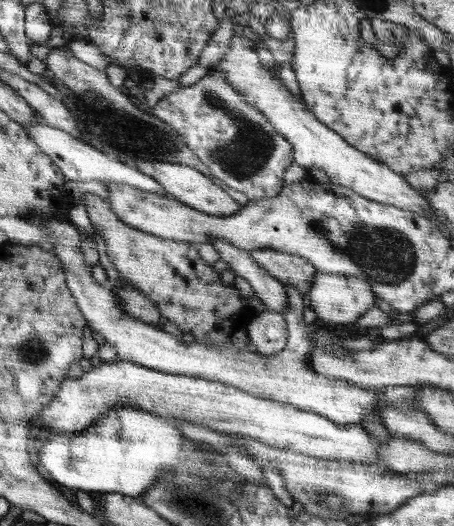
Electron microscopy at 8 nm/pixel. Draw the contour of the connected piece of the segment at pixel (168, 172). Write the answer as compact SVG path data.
M140 160L133 164L138 168L138 171L153 177L160 187L164 187L164 193L171 198L175 198L181 204L194 208L199 212L208 214L208 216L214 216L214 218L226 218L226 216L232 216L238 212L241 208L244 208L238 204L228 193L214 183L212 183L206 175L197 172L194 168L188 165L182 164L170 164L168 162L146 162L146 160Z

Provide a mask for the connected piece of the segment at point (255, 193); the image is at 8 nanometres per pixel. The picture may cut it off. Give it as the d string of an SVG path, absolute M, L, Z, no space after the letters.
M220 69L209 72L190 86L181 87L162 97L152 109L152 114L178 133L186 147L194 151L204 166L208 166L210 174L232 190L243 192L250 201L272 198L283 189L284 174L293 164L292 146L273 128L260 109L251 105L242 93L235 91Z

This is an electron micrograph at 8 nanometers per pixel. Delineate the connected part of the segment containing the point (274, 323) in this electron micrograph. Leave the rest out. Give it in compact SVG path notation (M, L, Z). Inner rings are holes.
M266 309L249 320L247 334L260 354L276 355L286 346L288 329L282 313Z

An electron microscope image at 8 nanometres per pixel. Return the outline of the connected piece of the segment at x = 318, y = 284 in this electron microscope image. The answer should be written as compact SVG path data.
M317 271L310 283L306 301L318 315L320 324L356 324L356 320L366 314L375 304L375 294L370 284L358 278L344 277L341 274L326 274Z

